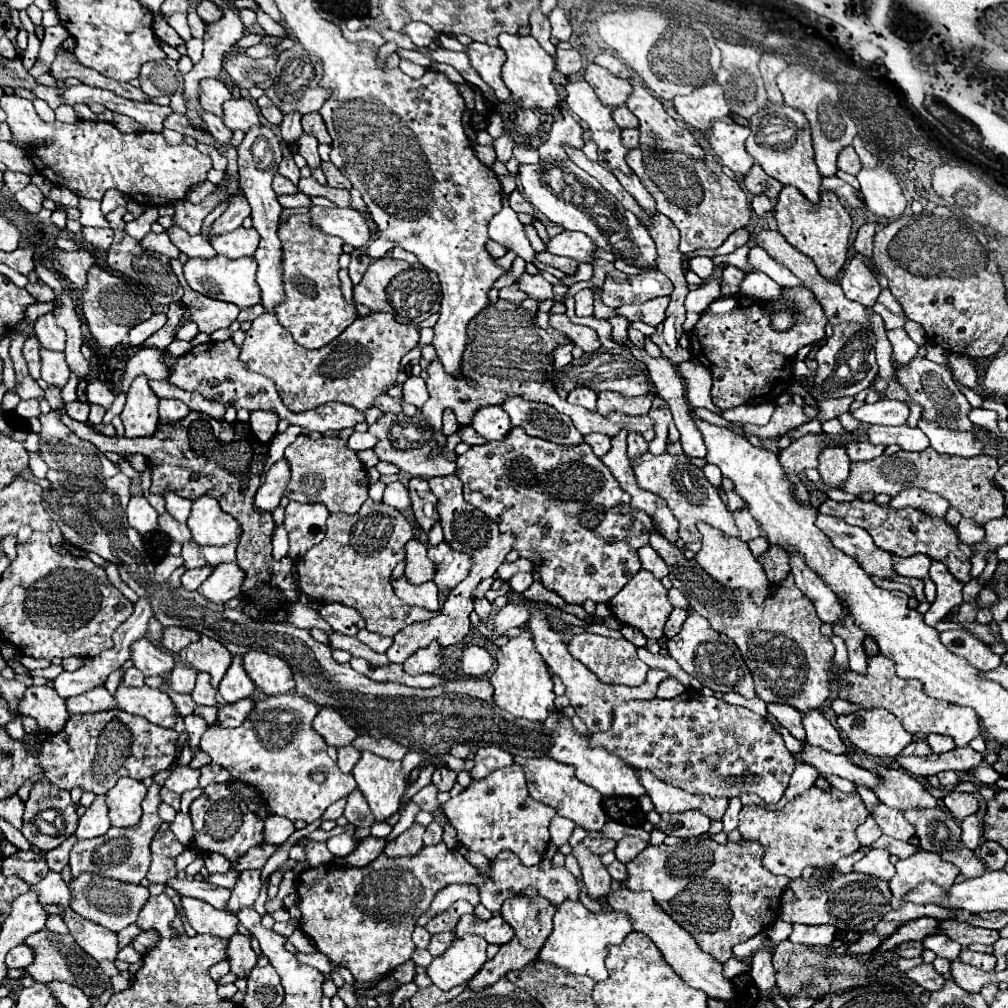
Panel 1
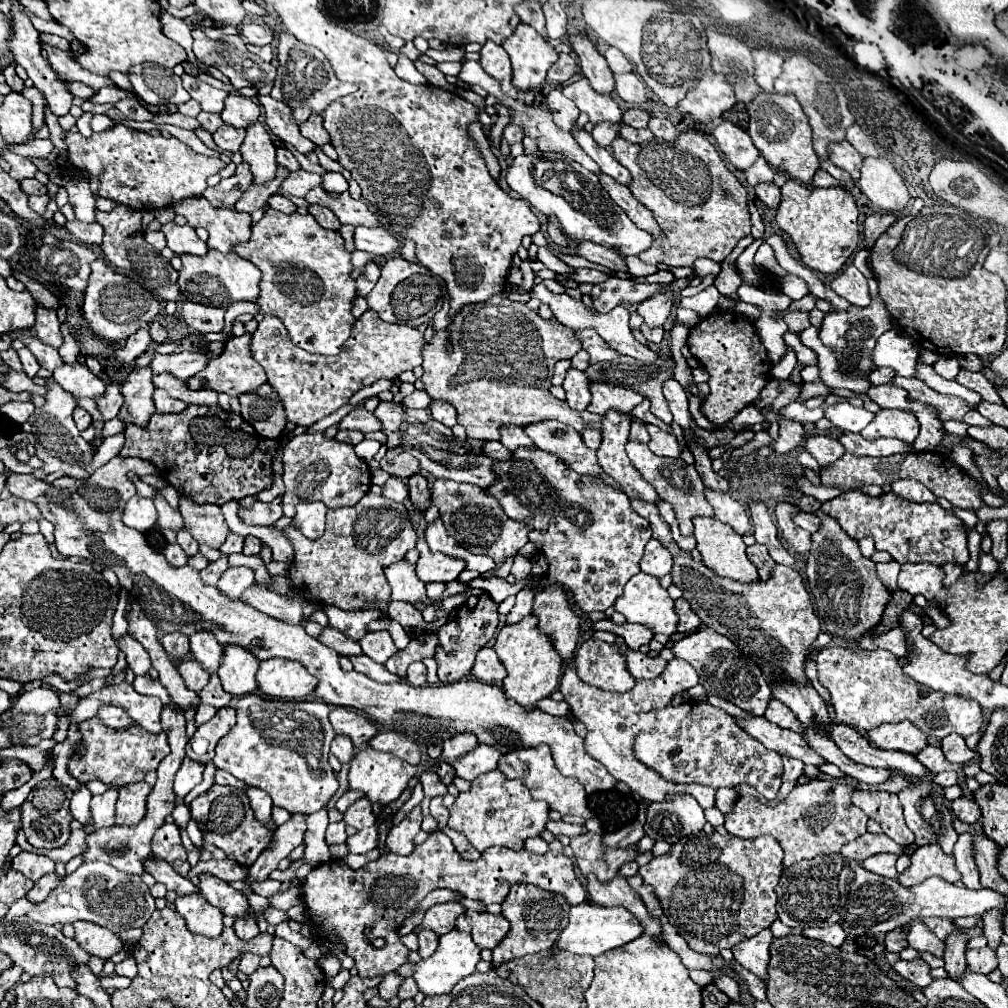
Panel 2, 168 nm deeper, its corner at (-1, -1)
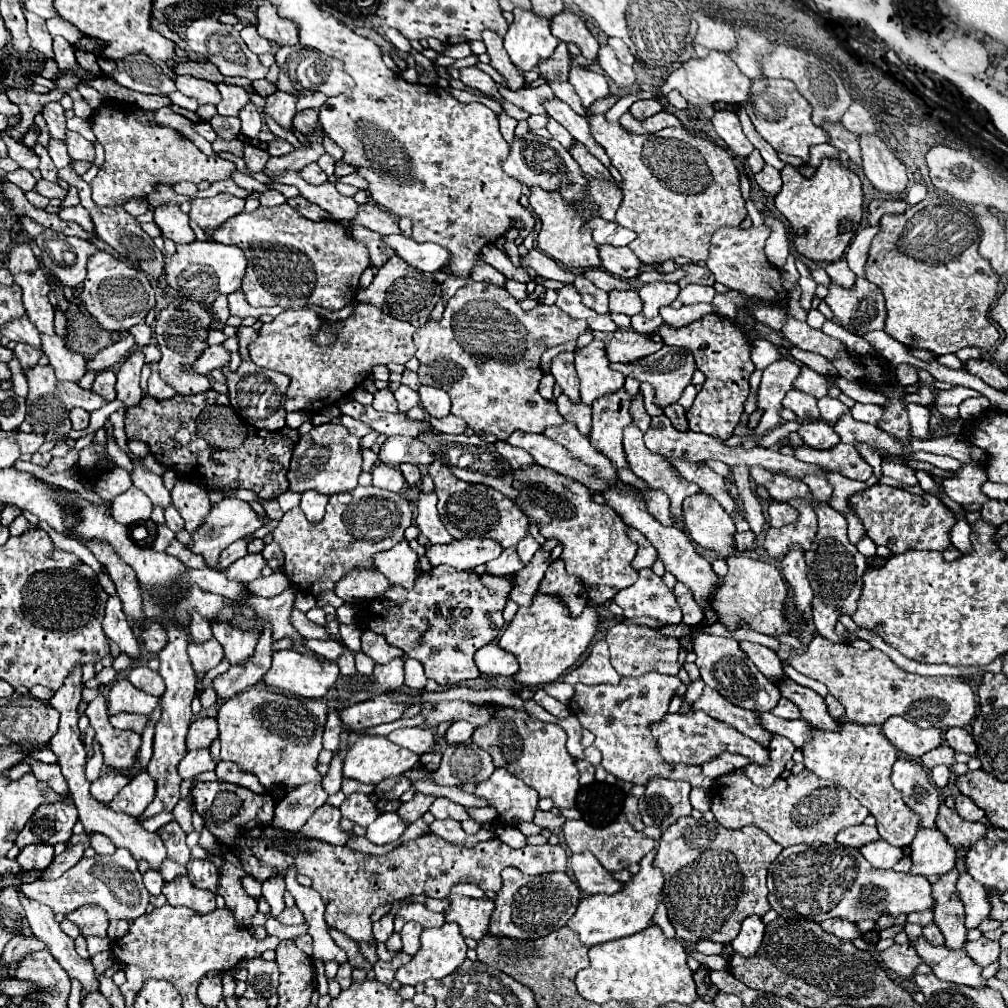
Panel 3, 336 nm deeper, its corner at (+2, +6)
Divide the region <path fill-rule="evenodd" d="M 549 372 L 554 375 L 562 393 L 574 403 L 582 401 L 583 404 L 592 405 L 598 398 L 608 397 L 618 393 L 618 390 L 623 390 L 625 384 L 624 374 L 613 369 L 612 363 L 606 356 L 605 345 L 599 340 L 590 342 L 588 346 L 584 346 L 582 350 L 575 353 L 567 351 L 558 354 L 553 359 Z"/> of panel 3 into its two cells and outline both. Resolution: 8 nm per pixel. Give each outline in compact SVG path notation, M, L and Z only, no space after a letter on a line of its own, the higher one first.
M592 341L582 350L575 351L575 370L583 404L592 405L596 399L624 388L625 376L613 369L602 341Z
M563 352L558 354L549 371L554 375L556 382L560 385L562 393L574 403L581 401L579 392L579 379L575 370L575 353Z

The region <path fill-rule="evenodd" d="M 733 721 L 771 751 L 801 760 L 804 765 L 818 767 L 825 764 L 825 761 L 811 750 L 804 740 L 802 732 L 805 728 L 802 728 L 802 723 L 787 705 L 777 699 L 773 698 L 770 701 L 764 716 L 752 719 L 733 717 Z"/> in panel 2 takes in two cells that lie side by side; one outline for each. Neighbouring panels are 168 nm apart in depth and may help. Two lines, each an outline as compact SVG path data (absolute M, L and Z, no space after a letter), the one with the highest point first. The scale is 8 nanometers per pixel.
M773 698L770 701L769 708L766 709L764 716L765 719L779 725L779 727L783 727L783 729L789 729L789 731L799 734L805 731L805 728L802 728L802 723L794 716L793 711L777 699Z
M765 716L753 717L752 719L733 717L733 721L753 739L762 743L764 747L771 751L801 760L804 765L818 767L818 765L825 764L825 761L809 748L802 734L783 729L783 727L765 719Z

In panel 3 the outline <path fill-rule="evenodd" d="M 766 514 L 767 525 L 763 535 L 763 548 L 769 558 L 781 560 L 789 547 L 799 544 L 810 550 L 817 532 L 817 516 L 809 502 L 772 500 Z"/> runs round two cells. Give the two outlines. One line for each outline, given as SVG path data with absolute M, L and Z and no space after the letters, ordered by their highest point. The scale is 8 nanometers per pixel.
M772 500L769 505L766 518L767 525L771 528L782 528L787 524L797 522L800 517L798 510L787 502Z
M789 501L787 504L794 506L794 509L800 513L797 522L782 528L766 526L765 535L763 535L763 548L769 558L778 561L786 555L786 551L792 545L799 544L802 550L810 550L812 539L817 532L817 516L809 502Z

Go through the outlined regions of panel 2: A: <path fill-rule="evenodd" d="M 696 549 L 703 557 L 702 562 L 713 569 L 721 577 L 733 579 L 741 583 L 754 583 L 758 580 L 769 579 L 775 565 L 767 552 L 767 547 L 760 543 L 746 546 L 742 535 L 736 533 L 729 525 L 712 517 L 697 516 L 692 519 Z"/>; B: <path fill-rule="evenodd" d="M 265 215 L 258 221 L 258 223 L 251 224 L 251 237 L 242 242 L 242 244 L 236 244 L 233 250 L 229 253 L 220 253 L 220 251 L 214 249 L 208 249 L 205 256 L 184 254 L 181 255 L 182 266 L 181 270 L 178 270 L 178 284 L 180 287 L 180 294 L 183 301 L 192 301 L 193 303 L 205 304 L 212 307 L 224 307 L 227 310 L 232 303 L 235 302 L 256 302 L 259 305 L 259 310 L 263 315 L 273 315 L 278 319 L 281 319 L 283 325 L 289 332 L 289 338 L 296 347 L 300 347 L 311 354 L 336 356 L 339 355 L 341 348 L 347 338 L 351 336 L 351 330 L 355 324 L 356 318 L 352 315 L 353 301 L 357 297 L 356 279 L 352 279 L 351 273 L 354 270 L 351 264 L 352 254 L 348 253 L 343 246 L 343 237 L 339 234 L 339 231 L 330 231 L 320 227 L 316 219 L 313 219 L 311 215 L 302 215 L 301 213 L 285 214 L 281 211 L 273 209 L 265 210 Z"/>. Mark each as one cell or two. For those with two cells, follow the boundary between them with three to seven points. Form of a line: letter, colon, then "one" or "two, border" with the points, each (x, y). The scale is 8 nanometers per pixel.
A: two, border (746, 546), (746, 557), (756, 569), (760, 579)
B: two, border (232, 250), (250, 260), (260, 270), (261, 276), (258, 280), (259, 291), (256, 302)

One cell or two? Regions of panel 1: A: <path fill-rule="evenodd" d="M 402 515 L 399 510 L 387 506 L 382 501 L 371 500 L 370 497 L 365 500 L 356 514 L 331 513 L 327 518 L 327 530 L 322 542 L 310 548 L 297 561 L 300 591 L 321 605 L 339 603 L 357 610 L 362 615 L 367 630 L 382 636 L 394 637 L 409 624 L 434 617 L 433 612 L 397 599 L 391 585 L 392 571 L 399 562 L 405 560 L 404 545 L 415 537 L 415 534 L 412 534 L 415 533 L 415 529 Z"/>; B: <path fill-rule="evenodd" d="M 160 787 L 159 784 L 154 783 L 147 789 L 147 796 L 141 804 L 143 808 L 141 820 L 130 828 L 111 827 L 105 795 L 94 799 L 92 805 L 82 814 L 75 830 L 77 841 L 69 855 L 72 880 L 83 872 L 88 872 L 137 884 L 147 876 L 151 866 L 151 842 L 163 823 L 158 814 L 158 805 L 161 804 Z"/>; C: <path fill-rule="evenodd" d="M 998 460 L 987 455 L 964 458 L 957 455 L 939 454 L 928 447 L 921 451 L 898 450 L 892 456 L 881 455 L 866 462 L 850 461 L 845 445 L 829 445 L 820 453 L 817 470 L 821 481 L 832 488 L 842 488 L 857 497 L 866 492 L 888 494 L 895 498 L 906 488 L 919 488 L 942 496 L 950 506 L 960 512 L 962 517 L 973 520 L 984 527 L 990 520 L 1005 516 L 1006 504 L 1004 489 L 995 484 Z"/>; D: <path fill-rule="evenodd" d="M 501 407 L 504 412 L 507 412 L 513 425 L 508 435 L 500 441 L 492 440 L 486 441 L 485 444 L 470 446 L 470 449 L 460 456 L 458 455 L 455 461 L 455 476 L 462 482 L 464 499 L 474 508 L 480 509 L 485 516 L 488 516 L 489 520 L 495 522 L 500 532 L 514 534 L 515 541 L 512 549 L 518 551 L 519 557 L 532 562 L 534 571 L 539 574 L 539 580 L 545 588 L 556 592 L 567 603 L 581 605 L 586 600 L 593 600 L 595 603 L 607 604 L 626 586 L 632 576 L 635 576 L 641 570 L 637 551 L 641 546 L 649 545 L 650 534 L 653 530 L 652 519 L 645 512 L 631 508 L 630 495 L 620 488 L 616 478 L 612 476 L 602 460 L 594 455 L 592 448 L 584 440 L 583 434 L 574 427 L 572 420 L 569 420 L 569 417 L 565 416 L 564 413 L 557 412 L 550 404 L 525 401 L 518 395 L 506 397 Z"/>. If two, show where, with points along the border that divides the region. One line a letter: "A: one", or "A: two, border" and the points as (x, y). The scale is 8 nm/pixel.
A: one
B: two, border (111, 827), (101, 835), (77, 841)
C: two, border (852, 462), (849, 467), (849, 475), (840, 485), (841, 487)
D: two, border (513, 427), (521, 427), (529, 435), (543, 437), (565, 445), (584, 442)

